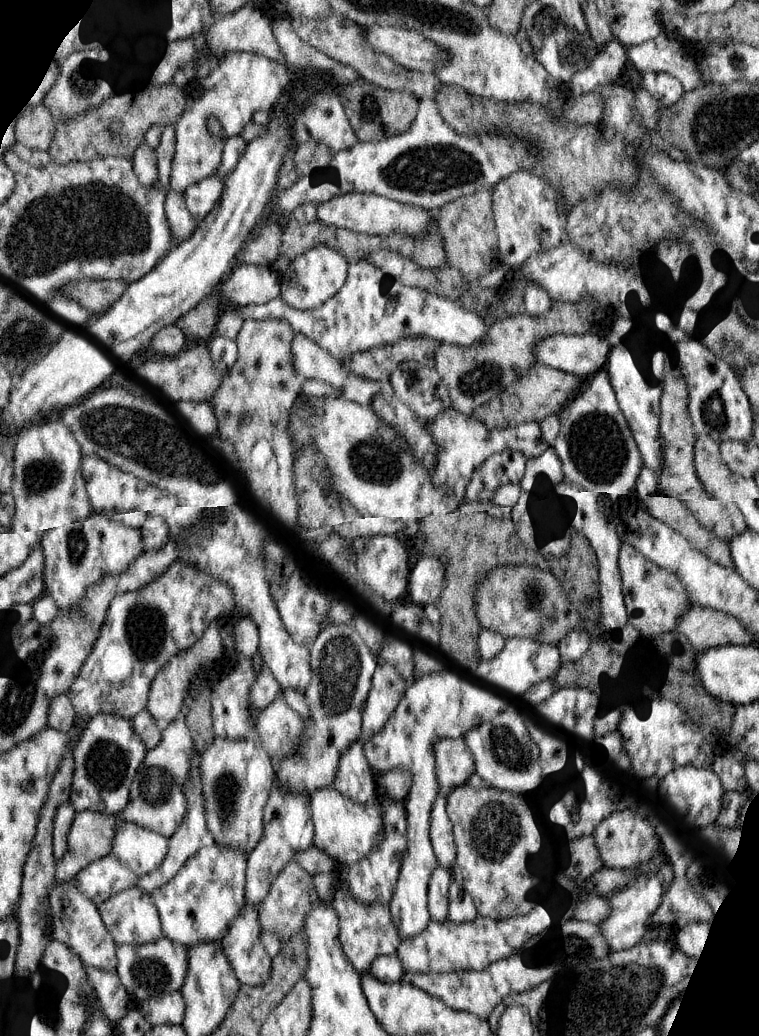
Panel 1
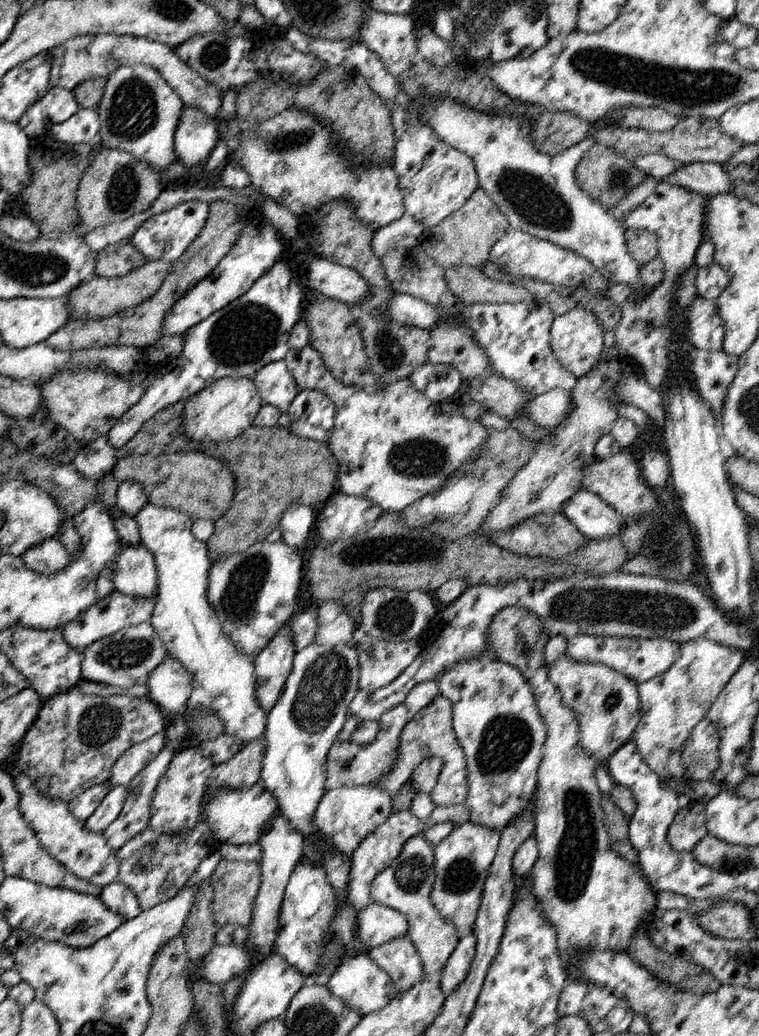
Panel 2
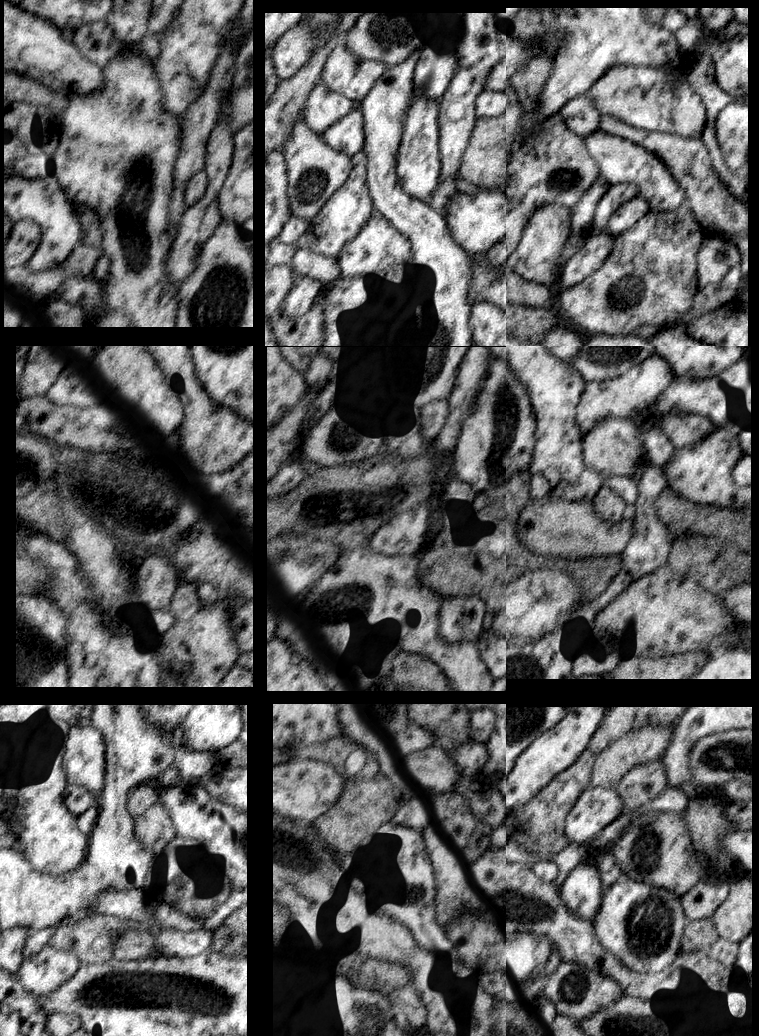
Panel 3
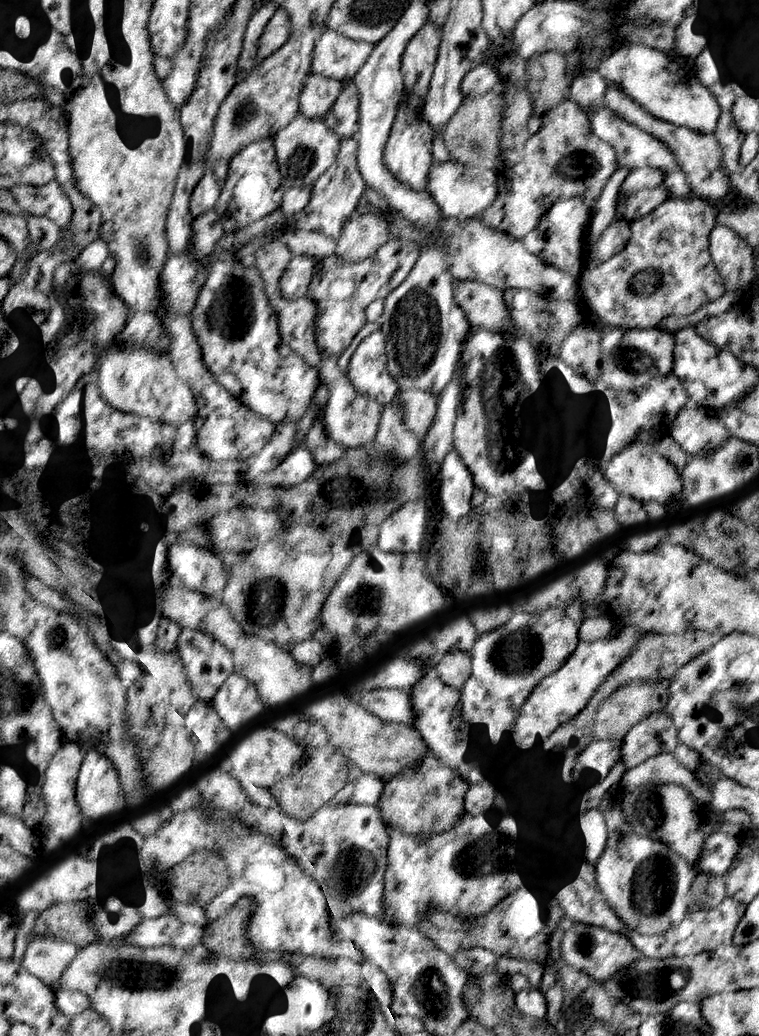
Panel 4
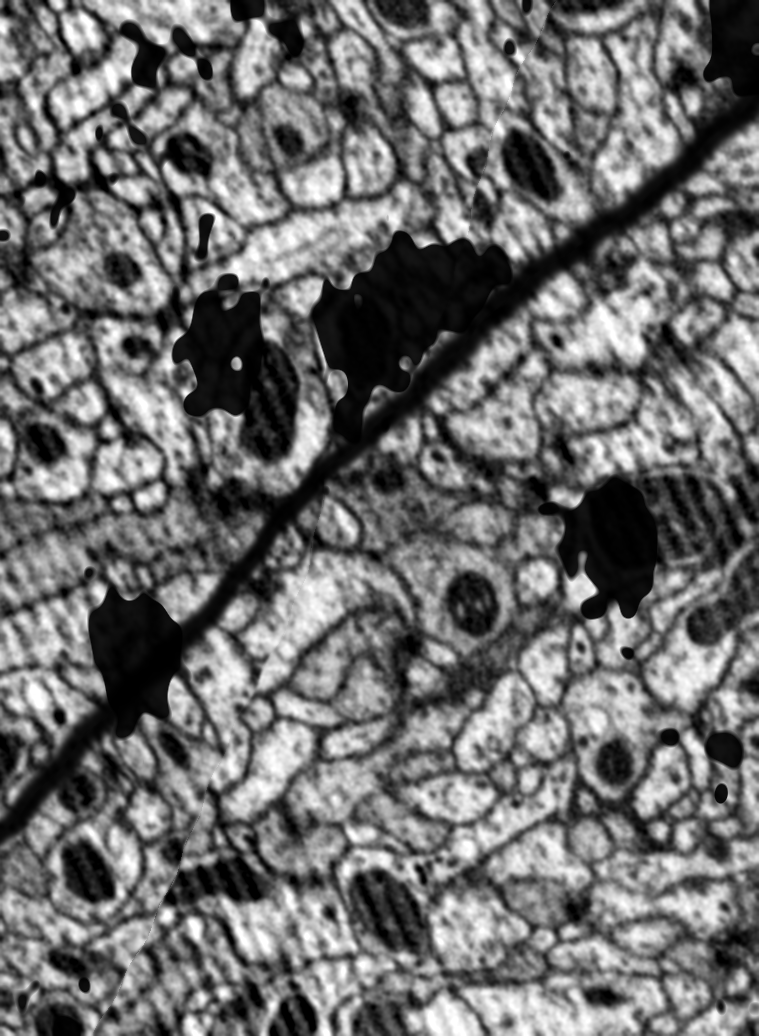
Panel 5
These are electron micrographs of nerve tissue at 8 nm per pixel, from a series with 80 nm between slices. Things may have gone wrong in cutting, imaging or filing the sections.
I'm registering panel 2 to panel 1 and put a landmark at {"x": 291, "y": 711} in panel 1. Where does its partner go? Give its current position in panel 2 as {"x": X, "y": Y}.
{"x": 338, "y": 742}

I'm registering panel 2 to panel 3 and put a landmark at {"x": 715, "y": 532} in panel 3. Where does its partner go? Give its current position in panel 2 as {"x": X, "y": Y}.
{"x": 30, "y": 463}

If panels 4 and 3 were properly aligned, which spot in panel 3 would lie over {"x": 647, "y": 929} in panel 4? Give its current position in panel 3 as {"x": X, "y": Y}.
{"x": 641, "y": 972}

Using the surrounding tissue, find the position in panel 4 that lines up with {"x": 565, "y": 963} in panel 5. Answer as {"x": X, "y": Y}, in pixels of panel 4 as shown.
{"x": 181, "y": 943}

